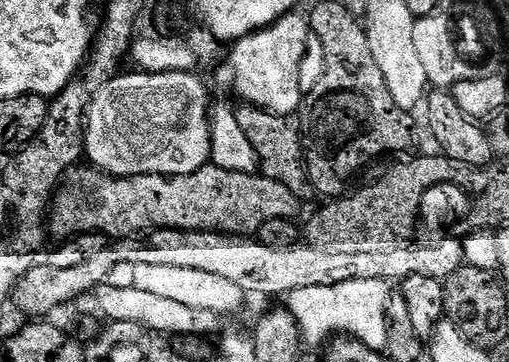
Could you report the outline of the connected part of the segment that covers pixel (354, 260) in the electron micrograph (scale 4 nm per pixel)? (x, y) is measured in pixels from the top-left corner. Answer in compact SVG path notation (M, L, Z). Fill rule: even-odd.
M157 227L141 235L128 235L125 239L107 242L106 248L97 257L75 265L73 269L56 269L49 265L35 265L16 288L18 307L26 317L50 317L57 307L73 304L81 295L89 295L106 282L108 273L116 269L116 265L161 265L168 269L196 269L200 273L213 273L216 277L224 277L224 281L232 281L247 296L250 295L291 295L296 289L312 289L313 287L331 287L344 281L384 281L391 285L401 285L408 277L436 277L445 280L456 273L466 263L466 250L456 238L442 239L435 247L418 247L407 245L385 251L384 253L356 253L346 250L344 253L332 253L328 249L316 249L305 241L299 241L293 247L268 248L258 242L257 238L245 235L225 235L219 231L181 231L180 229L164 229Z

